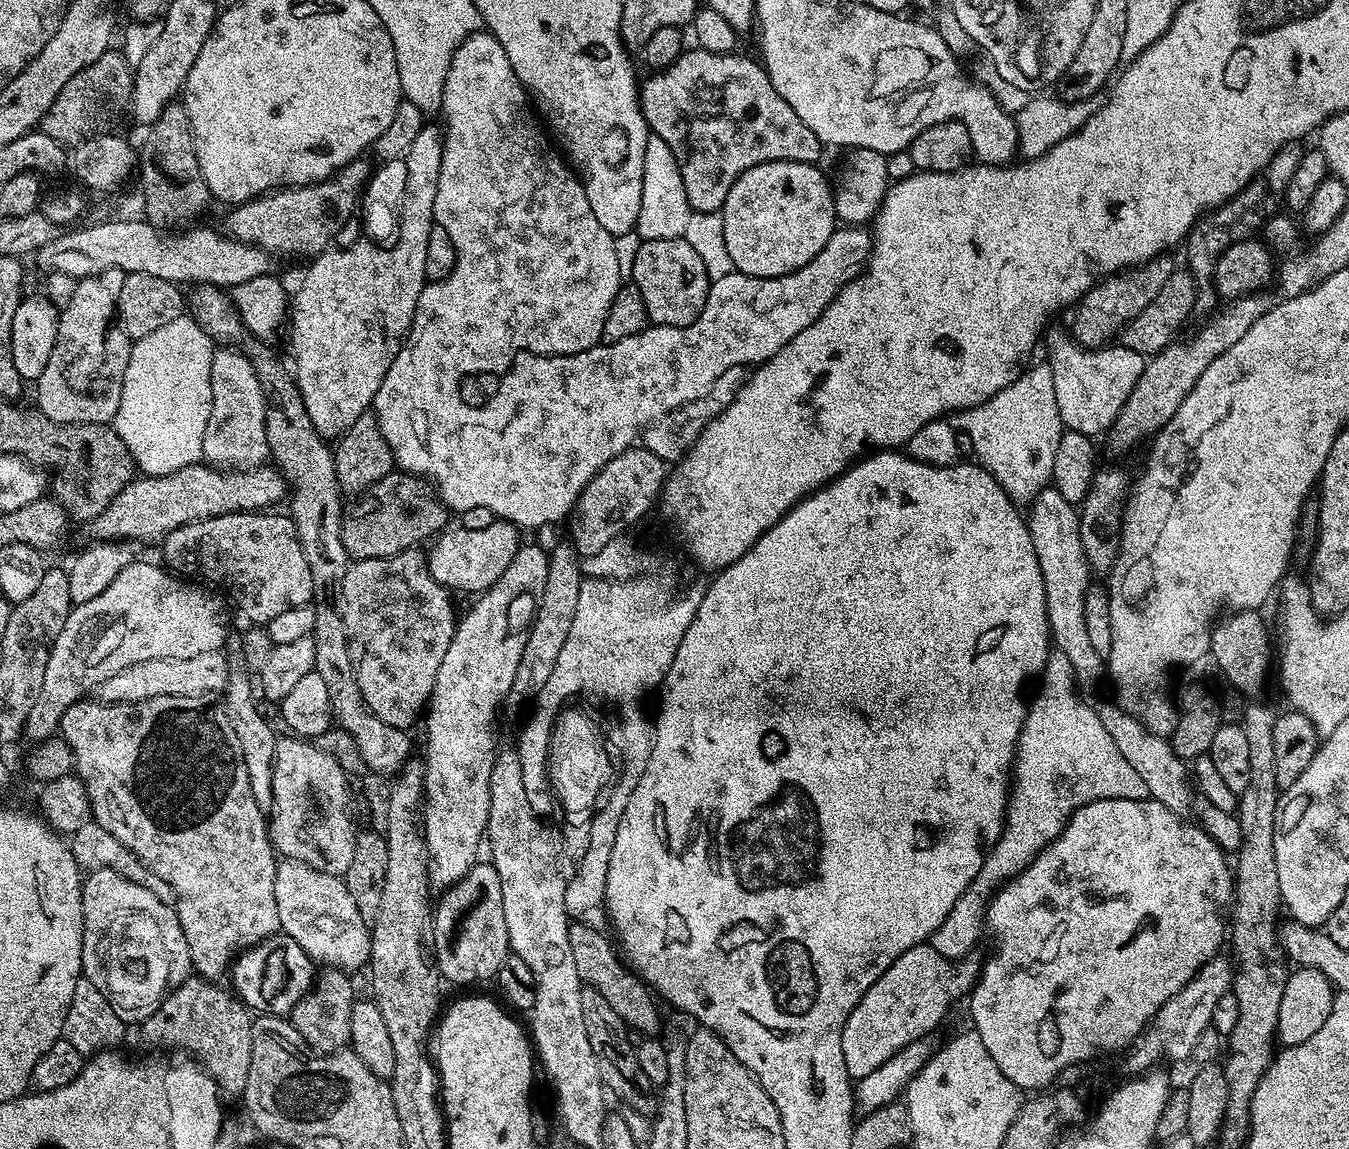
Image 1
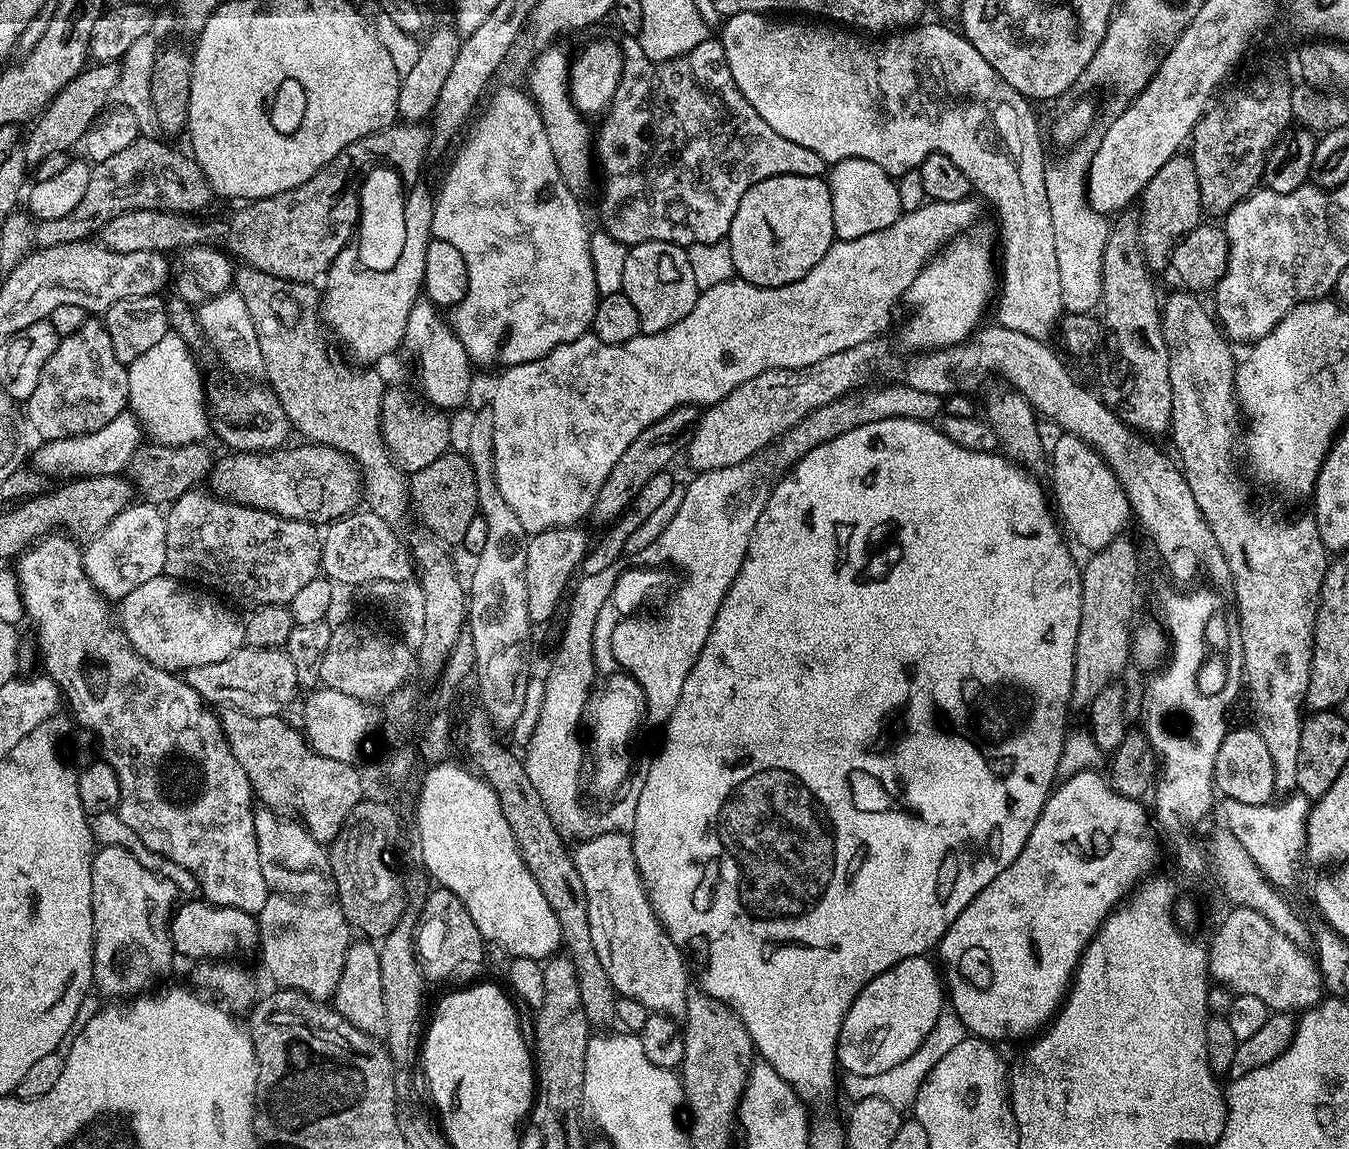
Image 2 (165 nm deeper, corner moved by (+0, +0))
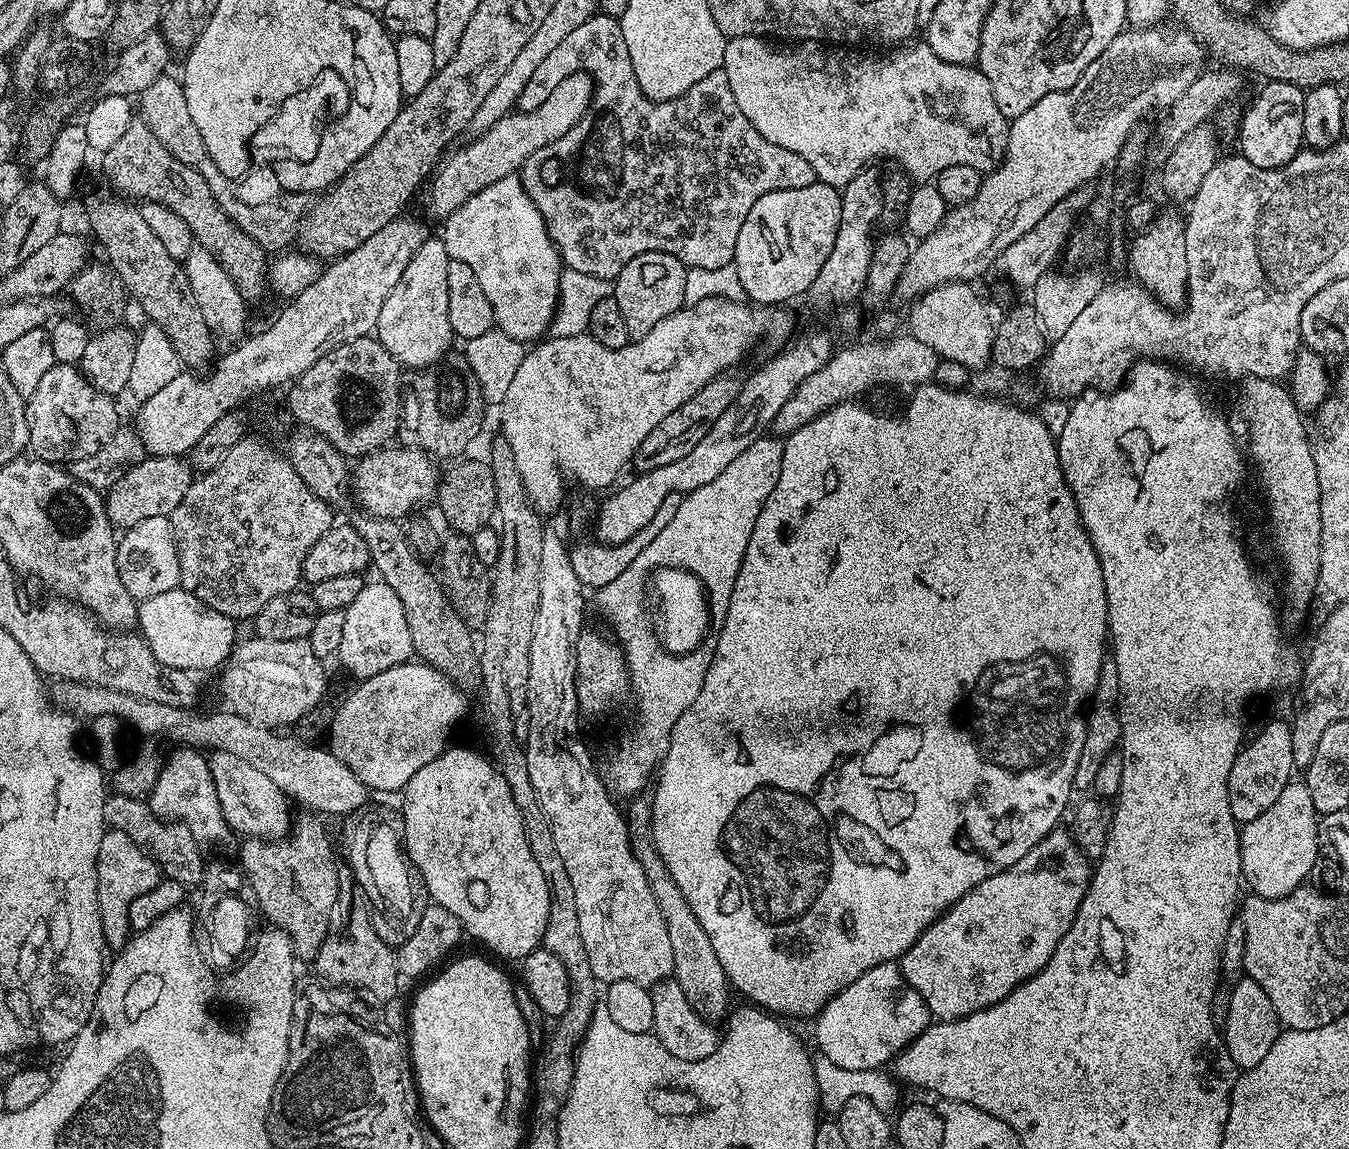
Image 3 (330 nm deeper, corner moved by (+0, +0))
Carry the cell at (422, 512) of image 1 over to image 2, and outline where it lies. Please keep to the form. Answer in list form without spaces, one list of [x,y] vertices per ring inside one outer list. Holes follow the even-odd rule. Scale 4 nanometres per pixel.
[[[453,450],[430,462],[430,466],[422,466],[422,470],[411,473],[408,498],[415,519],[416,516],[420,519],[419,527],[425,532],[434,533],[449,546],[463,545],[466,529],[480,511],[478,486],[471,463],[467,455]]]

